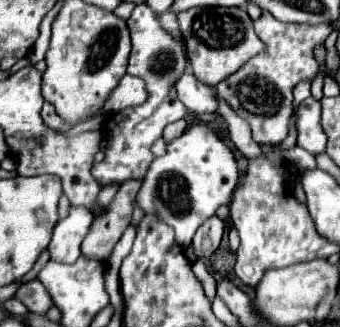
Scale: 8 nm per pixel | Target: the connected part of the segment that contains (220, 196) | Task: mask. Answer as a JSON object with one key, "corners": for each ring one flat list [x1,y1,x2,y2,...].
{"corners":[[204,124,188,126,186,132,172,142,164,156,154,158,136,196,136,204,144,214,162,218,176,232,176,242,182,248,190,246,196,228,216,214,224,204,230,204,238,184,238,166,232,150]]}

